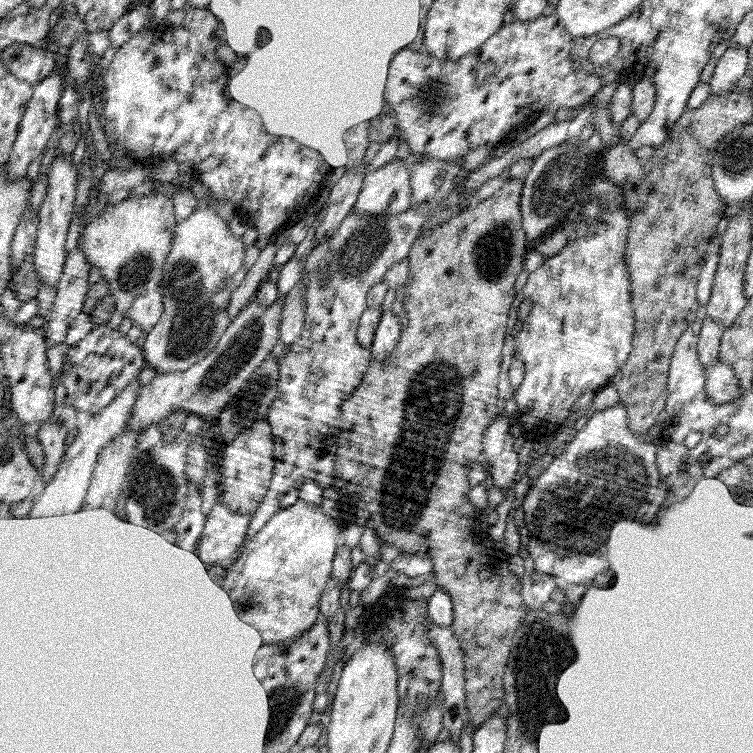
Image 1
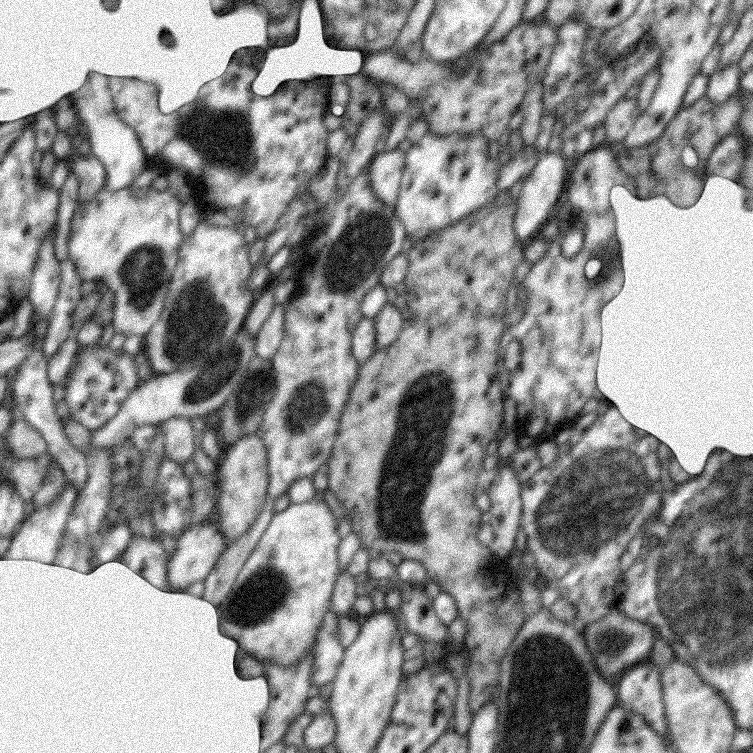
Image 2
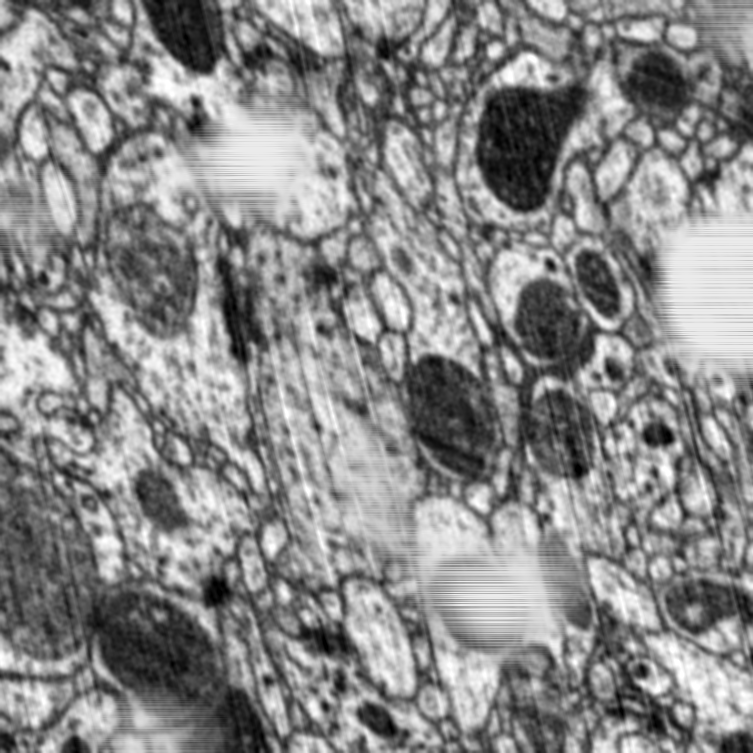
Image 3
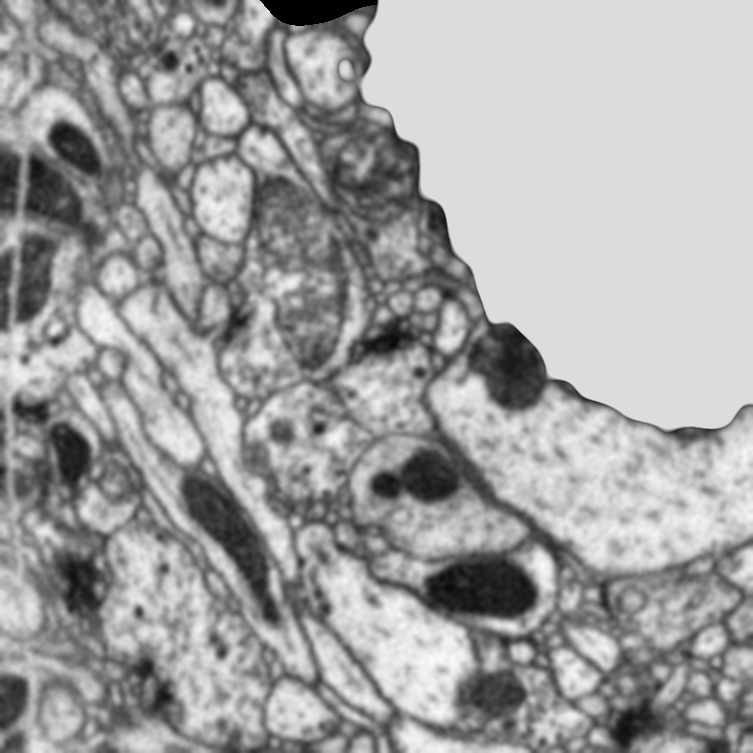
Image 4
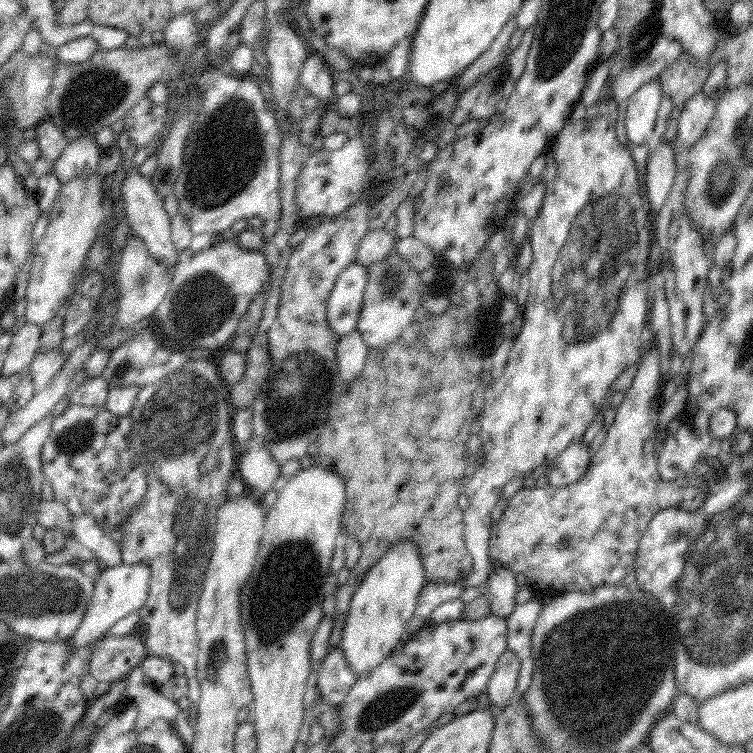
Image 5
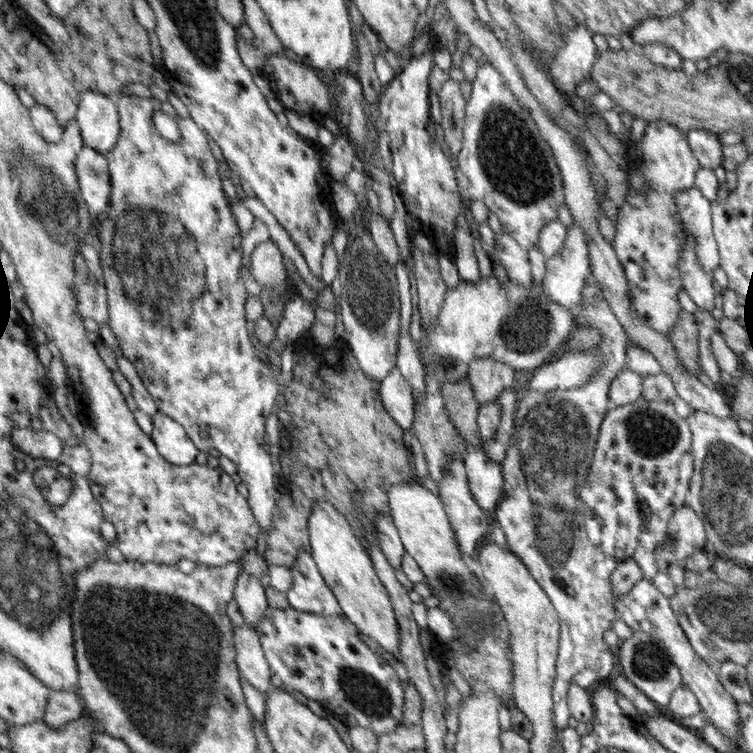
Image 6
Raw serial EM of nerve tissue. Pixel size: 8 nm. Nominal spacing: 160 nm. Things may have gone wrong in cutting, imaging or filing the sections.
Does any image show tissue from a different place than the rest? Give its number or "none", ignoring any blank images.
4

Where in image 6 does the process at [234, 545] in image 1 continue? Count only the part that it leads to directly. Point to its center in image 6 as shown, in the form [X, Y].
[642, 607]

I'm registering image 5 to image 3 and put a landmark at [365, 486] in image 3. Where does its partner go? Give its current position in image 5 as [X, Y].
[381, 478]

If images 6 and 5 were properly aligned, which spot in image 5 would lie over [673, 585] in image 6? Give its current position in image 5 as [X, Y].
[79, 573]

